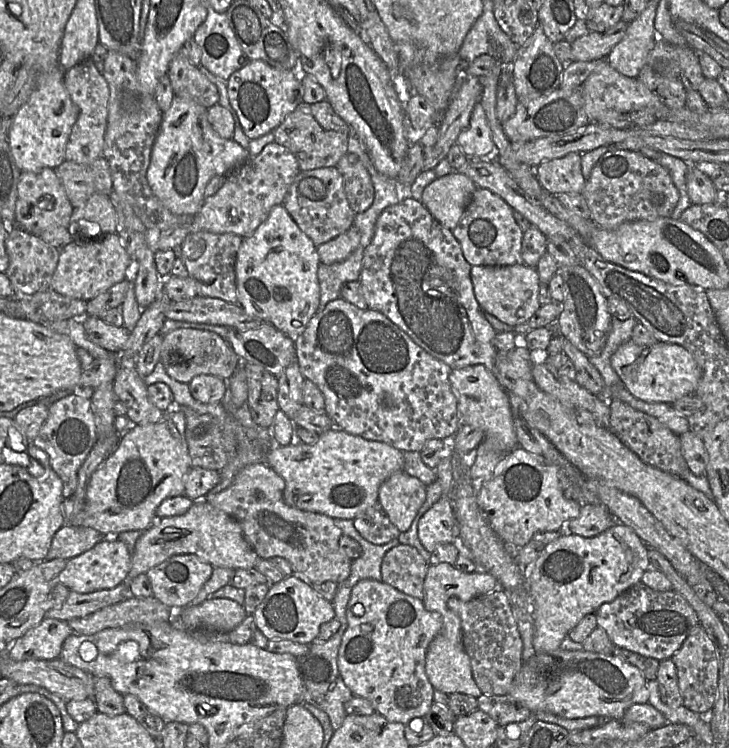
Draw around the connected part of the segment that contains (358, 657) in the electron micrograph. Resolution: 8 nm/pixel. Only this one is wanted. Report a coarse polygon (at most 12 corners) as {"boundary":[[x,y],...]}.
{"boundary":[[360,580],[338,669],[353,696],[406,725],[434,703],[442,617]]}

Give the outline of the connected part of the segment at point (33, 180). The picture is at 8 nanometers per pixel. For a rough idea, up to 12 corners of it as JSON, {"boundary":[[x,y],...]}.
{"boundary":[[53,168],[22,171],[16,227],[58,250],[74,208]]}

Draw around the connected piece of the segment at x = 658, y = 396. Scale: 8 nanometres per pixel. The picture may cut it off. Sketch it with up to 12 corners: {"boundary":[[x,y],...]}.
{"boundary":[[627,341],[610,365],[646,402],[695,394],[701,370],[678,344]]}

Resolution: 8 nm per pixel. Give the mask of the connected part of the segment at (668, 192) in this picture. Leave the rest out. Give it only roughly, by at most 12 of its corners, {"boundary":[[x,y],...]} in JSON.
{"boundary":[[609,150],[582,191],[612,230],[670,217],[679,192],[640,151]]}

